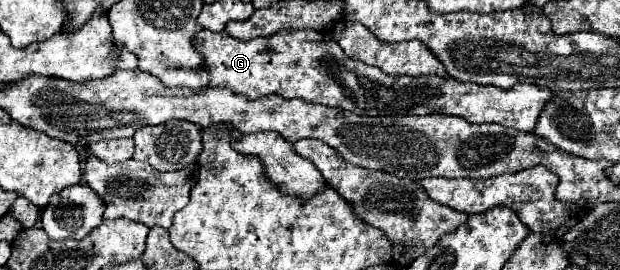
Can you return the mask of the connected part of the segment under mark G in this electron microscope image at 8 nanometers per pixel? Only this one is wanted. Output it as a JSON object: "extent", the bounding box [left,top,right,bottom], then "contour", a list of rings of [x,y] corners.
{"extent":[194,29,552,133],"contour":[[[202,29],[194,37],[194,47],[204,57],[210,73],[210,87],[226,87],[246,99],[258,99],[276,93],[284,99],[302,99],[318,105],[340,107],[356,115],[458,115],[472,123],[500,123],[516,131],[534,133],[538,113],[546,107],[552,93],[532,83],[518,83],[512,89],[482,87],[460,83],[452,77],[410,77],[386,75],[378,67],[350,59],[330,39],[328,33],[312,29],[278,31],[270,37],[238,41],[226,31],[214,33]]]}

